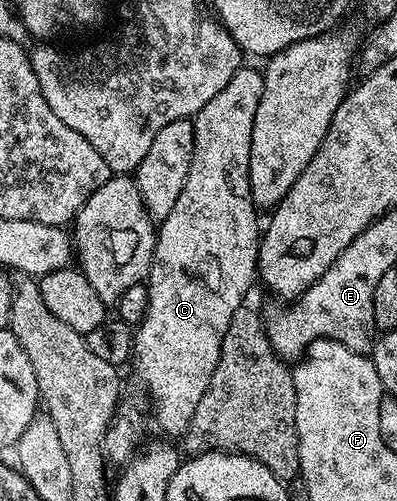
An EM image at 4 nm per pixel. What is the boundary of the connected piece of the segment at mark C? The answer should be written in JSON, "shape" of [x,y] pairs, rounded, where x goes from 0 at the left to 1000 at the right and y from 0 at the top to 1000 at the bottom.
{"shape":[[[605,136],[587,160],[577,160],[577,168],[567,168],[567,176],[557,176],[557,184],[547,184],[547,192],[537,192],[537,200],[526,200],[526,208],[516,208],[486,238],[486,327],[476,327],[476,351],[466,375],[456,375],[456,391],[446,391],[446,407],[436,407],[436,423],[426,423],[421,437],[395,451],[390,515],[365,557],[370,623],[338,661],[340,764],[322,786],[317,780],[302,792],[300,814],[259,880],[259,904],[272,924],[327,922],[345,898],[340,888],[368,870],[380,850],[380,834],[406,864],[423,866],[423,876],[441,878],[471,864],[476,838],[486,838],[486,822],[537,758],[587,623],[617,609],[632,569],[645,569],[657,427],[632,397],[627,295],[637,279],[637,232],[647,232],[647,208],[662,182],[662,152],[650,138],[622,138]]]}

